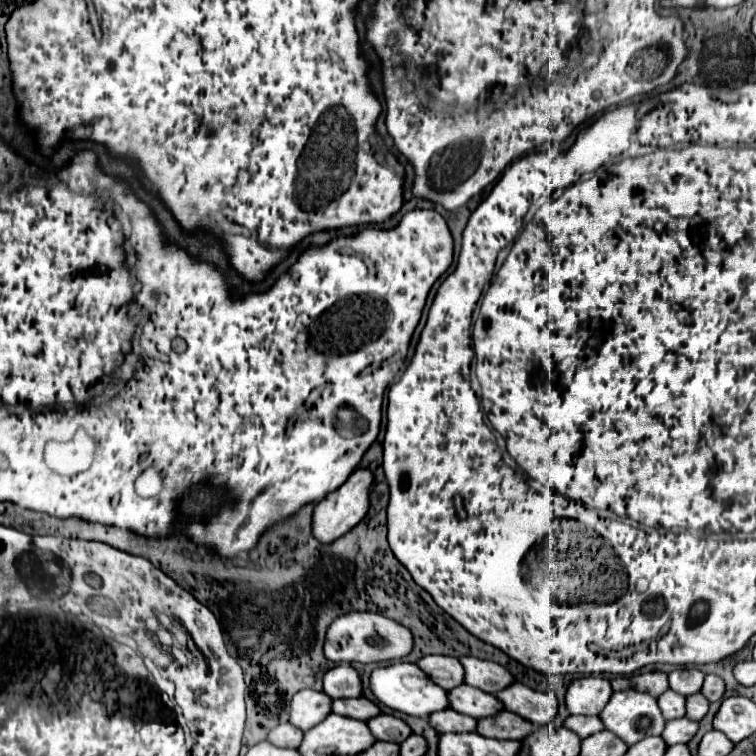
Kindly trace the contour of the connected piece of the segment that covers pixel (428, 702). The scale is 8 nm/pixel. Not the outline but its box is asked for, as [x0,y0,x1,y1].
[371,661,449,717]

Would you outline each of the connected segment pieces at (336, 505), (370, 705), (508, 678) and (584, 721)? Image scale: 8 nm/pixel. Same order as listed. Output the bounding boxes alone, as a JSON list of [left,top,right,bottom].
[[313,469,373,543],[333,697,381,721],[461,657,515,693],[565,715,605,737]]

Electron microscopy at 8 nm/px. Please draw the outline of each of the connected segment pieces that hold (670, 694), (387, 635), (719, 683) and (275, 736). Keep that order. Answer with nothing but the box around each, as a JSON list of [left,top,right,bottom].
[[659,691,685,719],[325,613,413,663],[701,675,725,701],[269,723,303,749]]

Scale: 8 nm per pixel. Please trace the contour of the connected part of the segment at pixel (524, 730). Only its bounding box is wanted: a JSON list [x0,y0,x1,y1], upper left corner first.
[477,711,537,739]

